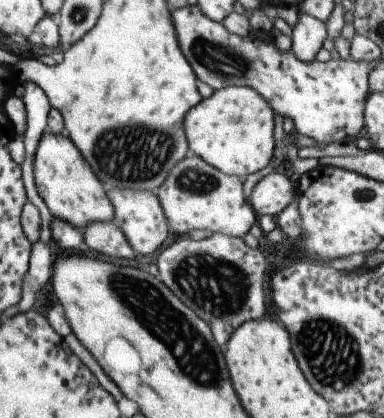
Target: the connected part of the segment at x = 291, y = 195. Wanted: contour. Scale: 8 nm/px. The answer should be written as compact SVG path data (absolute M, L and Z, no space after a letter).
M272 172L255 184L249 195L248 202L257 217L269 215L275 219L276 215L281 213L295 199L296 191L294 190L294 183L290 180L290 177L281 173Z

